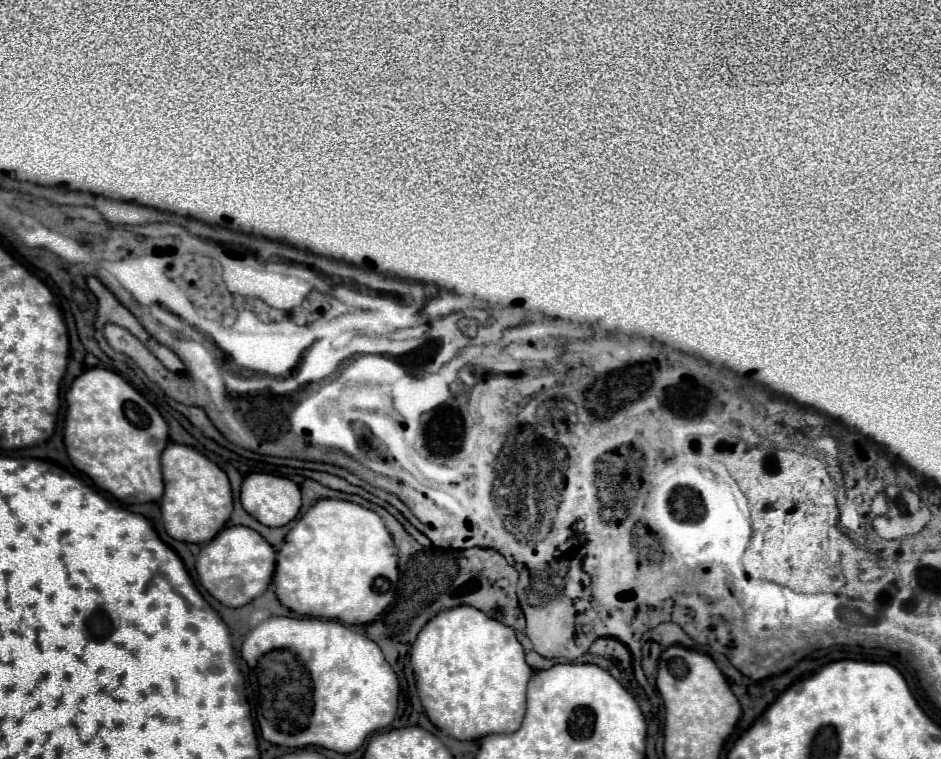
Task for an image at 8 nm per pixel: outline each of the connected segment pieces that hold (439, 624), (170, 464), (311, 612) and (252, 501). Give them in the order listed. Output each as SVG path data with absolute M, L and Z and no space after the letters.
M469 605L445 609L419 631L411 647L411 667L417 679L421 705L431 723L443 733L459 741L469 741L493 733L513 733L519 729L525 717L525 691L533 669L525 663L523 647L511 627Z
M169 443L161 455L165 493L161 501L161 515L165 531L185 543L211 541L229 521L233 513L233 497L227 475L193 447Z
M319 499L285 535L277 553L275 593L281 605L299 615L363 625L391 603L397 587L393 539L375 511L341 499Z
M251 473L241 487L243 509L267 527L283 527L301 509L299 487L285 477Z

